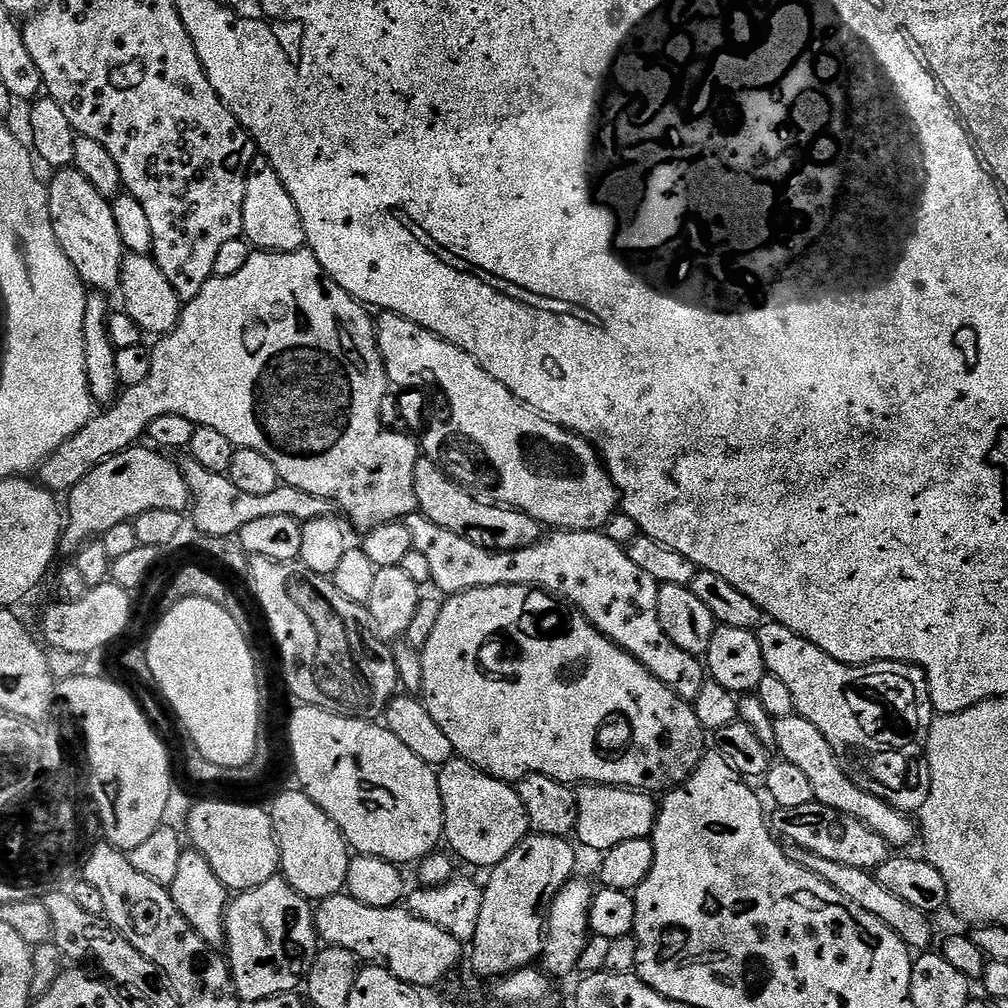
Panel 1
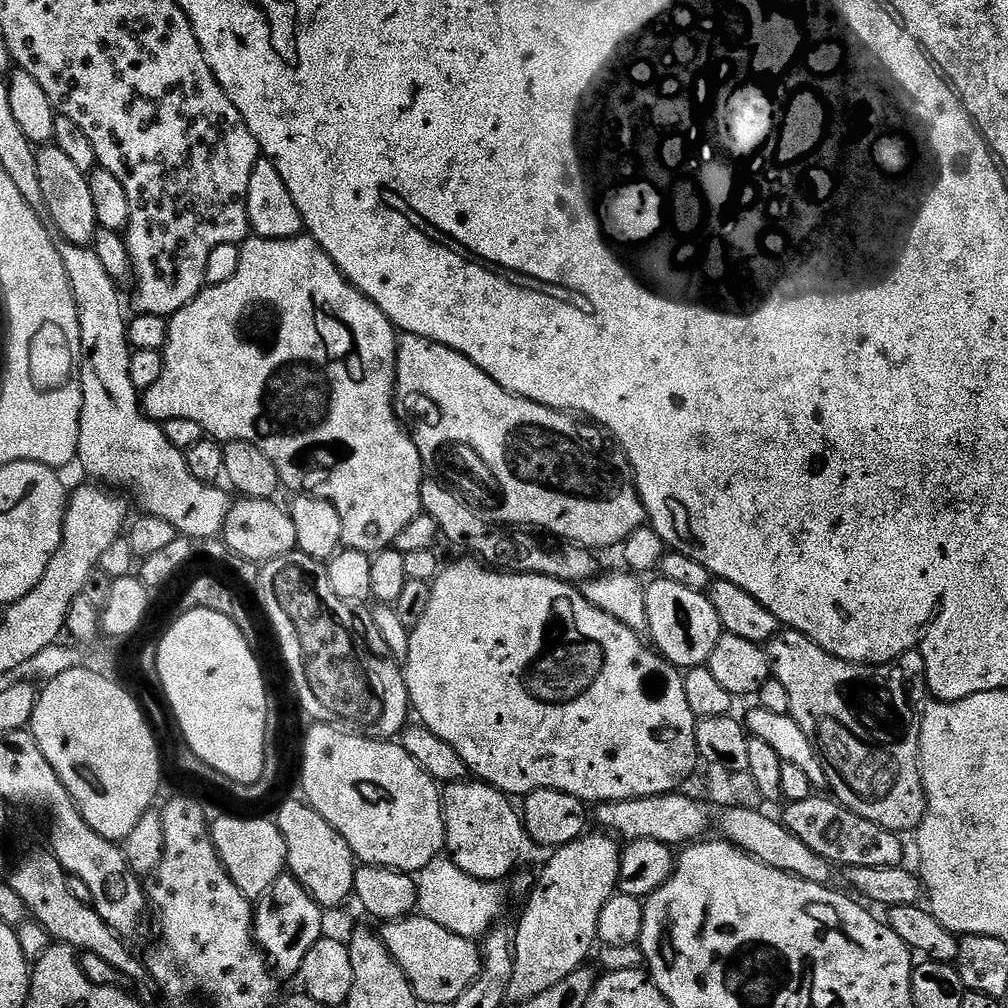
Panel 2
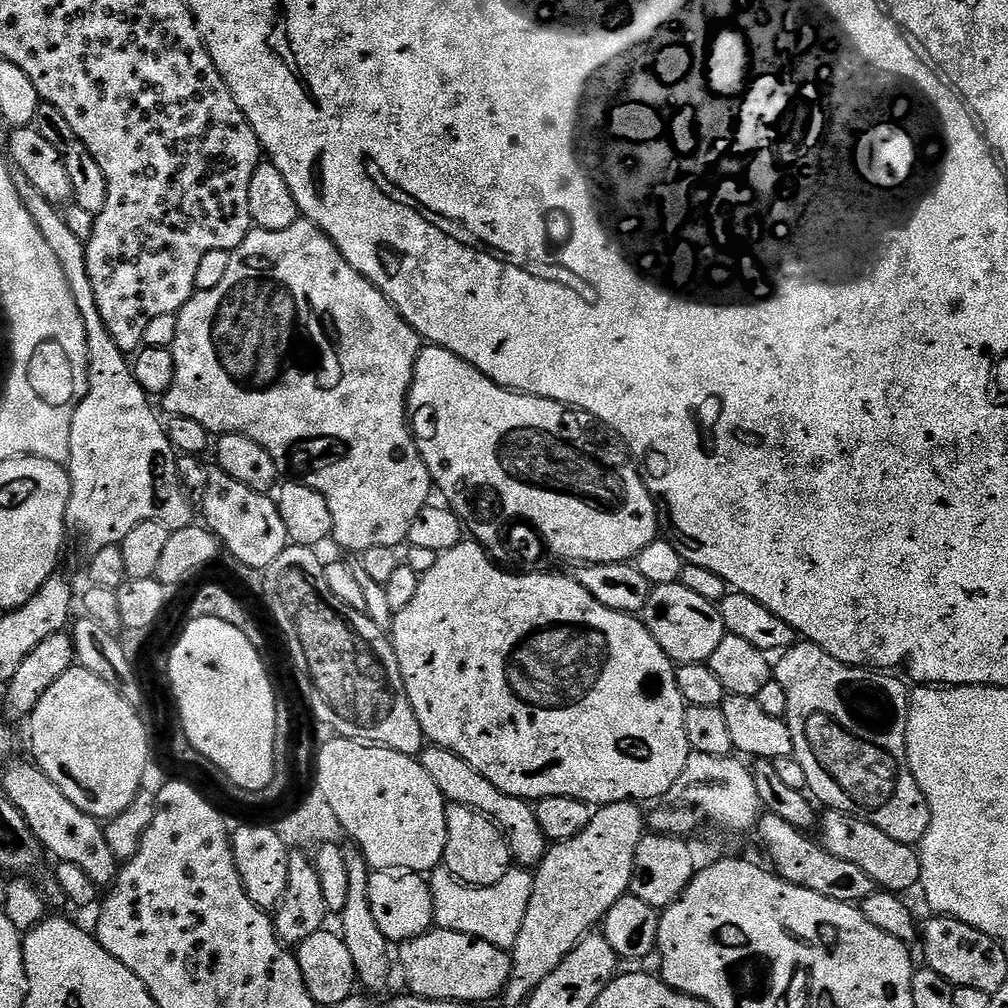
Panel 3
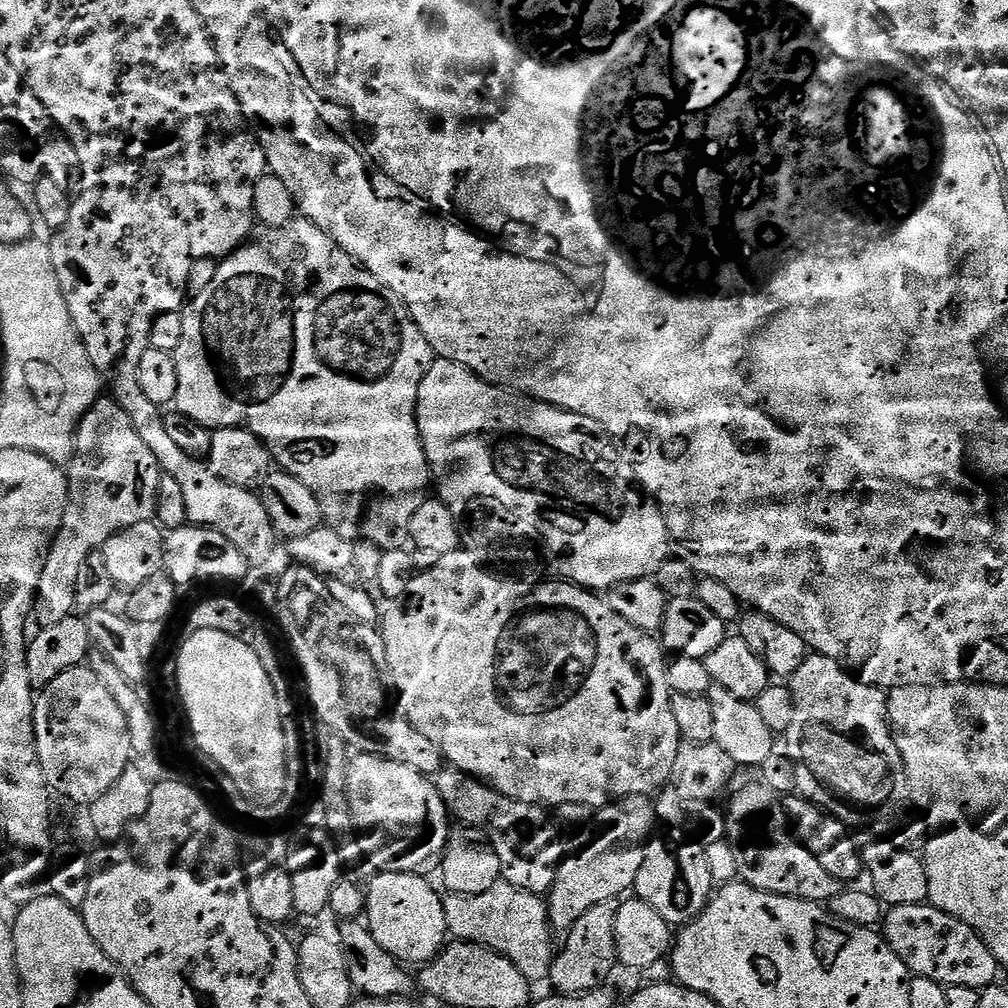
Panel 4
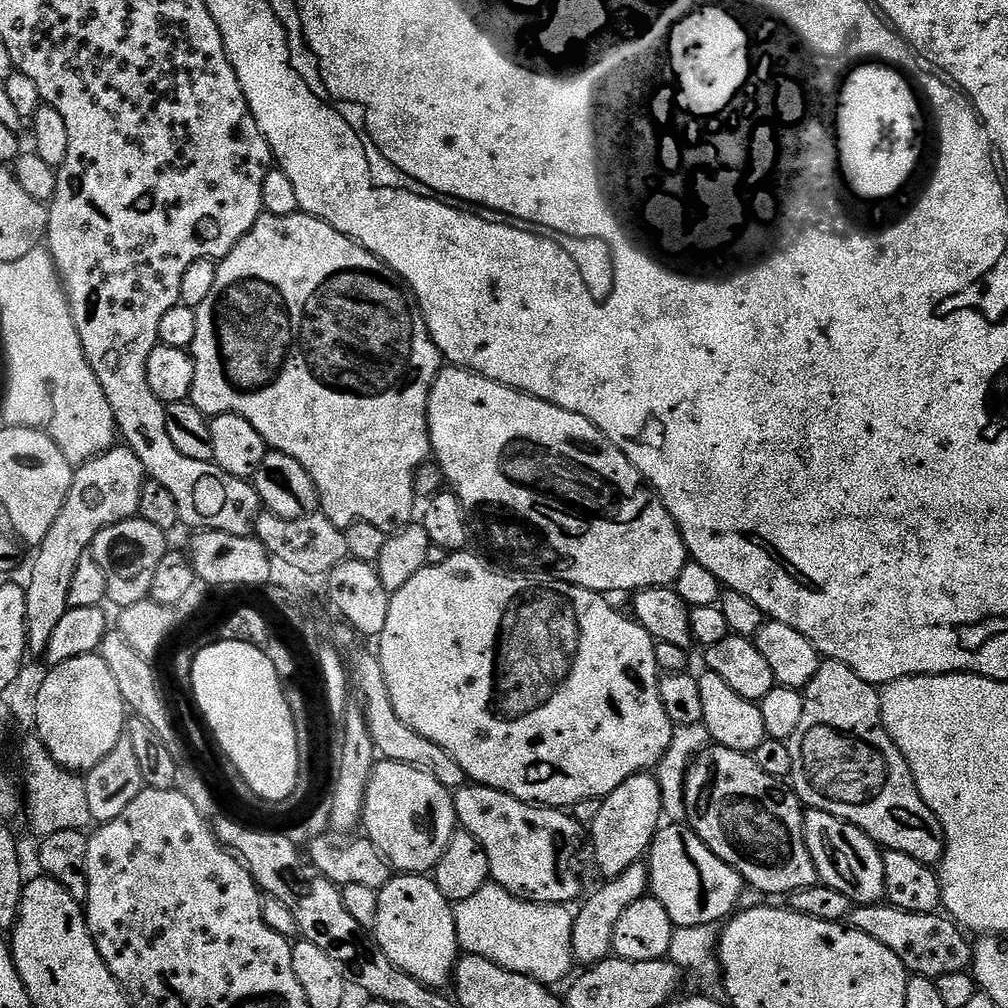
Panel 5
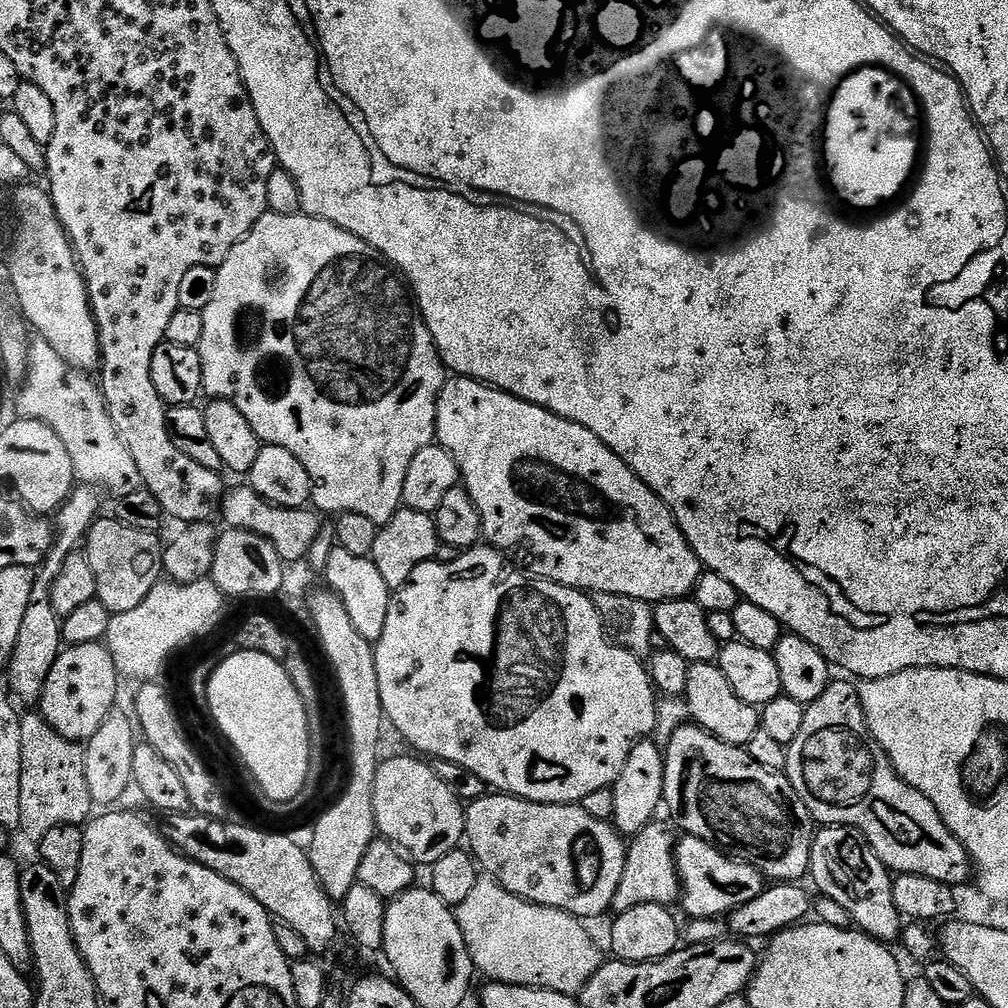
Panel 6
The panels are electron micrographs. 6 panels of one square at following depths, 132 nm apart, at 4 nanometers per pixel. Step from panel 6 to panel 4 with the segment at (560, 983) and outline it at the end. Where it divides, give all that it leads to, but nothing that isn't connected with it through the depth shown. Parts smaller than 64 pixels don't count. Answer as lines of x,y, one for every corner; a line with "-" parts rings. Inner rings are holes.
501,882
490,886
490,890
482,894
454,892
445,895
443,902
449,937
460,942
480,944
510,958
510,962
522,970
529,982
536,982
543,976
545,979
551,973
554,929
548,923
548,906
543,895

